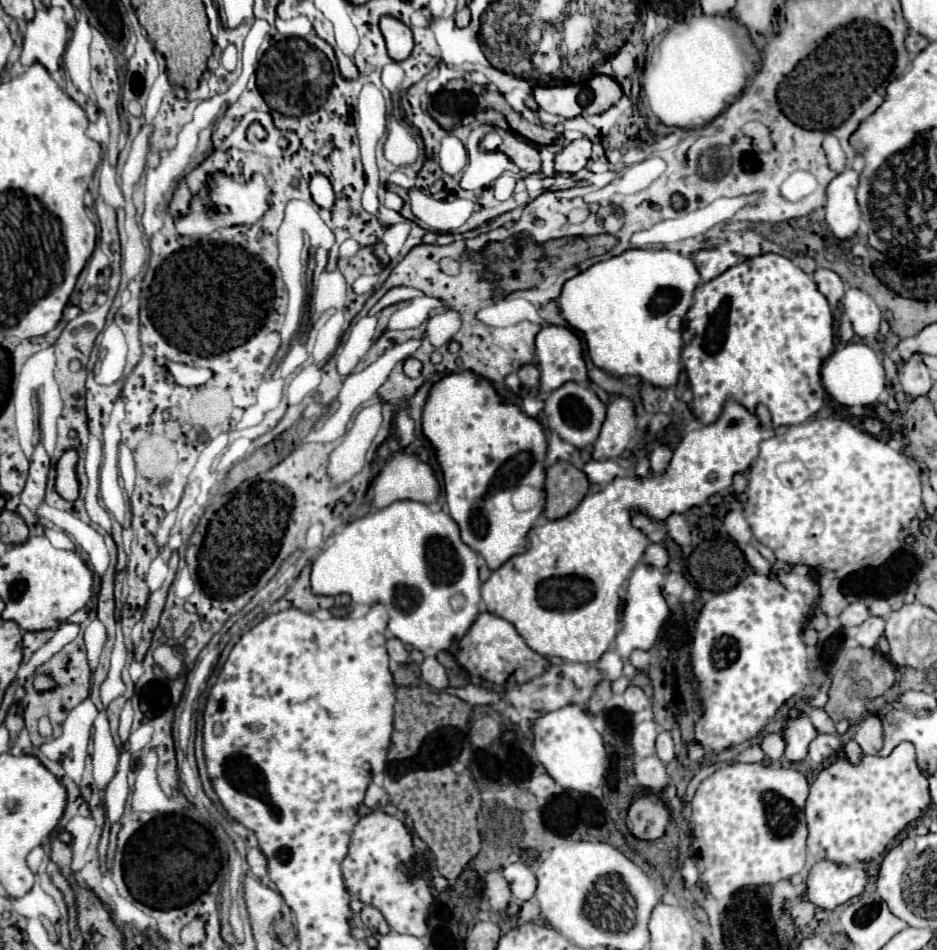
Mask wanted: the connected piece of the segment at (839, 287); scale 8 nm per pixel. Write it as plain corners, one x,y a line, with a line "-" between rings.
816,268
816,272
812,276
814,276
814,282
818,284
820,292
828,298
830,306
836,306
840,302
840,298
844,296
844,282
842,282
842,278
836,272
826,270
826,268

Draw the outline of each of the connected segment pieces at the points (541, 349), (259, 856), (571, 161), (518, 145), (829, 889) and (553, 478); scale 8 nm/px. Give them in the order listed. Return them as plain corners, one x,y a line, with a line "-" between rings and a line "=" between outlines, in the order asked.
544,324
542,330
536,336
536,354
540,358
540,392
548,394
550,390
560,388
564,382
588,382
588,372
586,372
586,362
582,356
582,342
576,336
574,330
566,326
556,326
556,324
=
260,848
248,850
248,866
250,866
250,870
254,872
256,878
262,878
262,876
268,874
268,862
266,862
266,856
262,854
=
588,138
572,140
562,152
556,154
556,158
554,158
556,172
574,174
574,172
582,170
590,158
590,148
592,148
592,144
=
502,132
502,136
504,136
504,144
500,146
500,150
502,150
522,172
532,174
532,172
538,172
538,170
540,170
540,156
538,156
538,150
536,150
532,144
528,144
528,142
516,138
518,134
514,134
514,132
=
826,860
814,864
804,880
806,898
824,910
834,910
850,898
860,896
866,884
868,874
864,866
838,866
836,862
=
556,462
546,470
546,508
550,520
570,514
588,494
590,482
582,470
570,462

